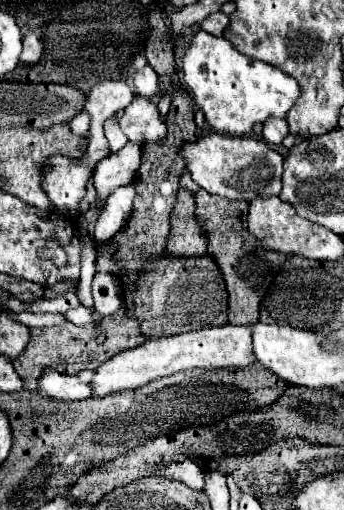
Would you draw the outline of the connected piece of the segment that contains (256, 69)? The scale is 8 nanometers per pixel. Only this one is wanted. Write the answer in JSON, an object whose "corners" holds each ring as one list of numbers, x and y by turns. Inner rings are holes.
{"corners":[[202,29,194,35,192,45,184,55,182,71,188,93,194,99,194,107,206,115,206,121,214,127,214,131,224,135,250,135,252,123,264,123,268,117,286,117,301,93,300,85,282,69,264,61,252,61,250,57,238,53,228,41,224,41,224,37,214,37]]}

